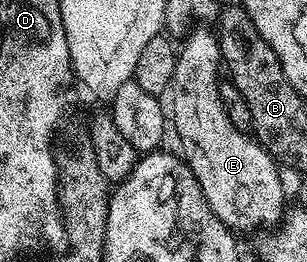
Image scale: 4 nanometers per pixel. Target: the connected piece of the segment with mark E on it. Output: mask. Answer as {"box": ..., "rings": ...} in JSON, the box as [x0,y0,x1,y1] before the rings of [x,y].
{"box":[169,27,285,229],"rings":[[[207,27],[195,28],[178,46],[179,58],[169,90],[169,121],[179,136],[181,156],[193,171],[209,207],[228,229],[278,226],[285,212],[280,166],[250,132],[238,130],[229,119],[218,97],[221,77],[218,36]]]}

